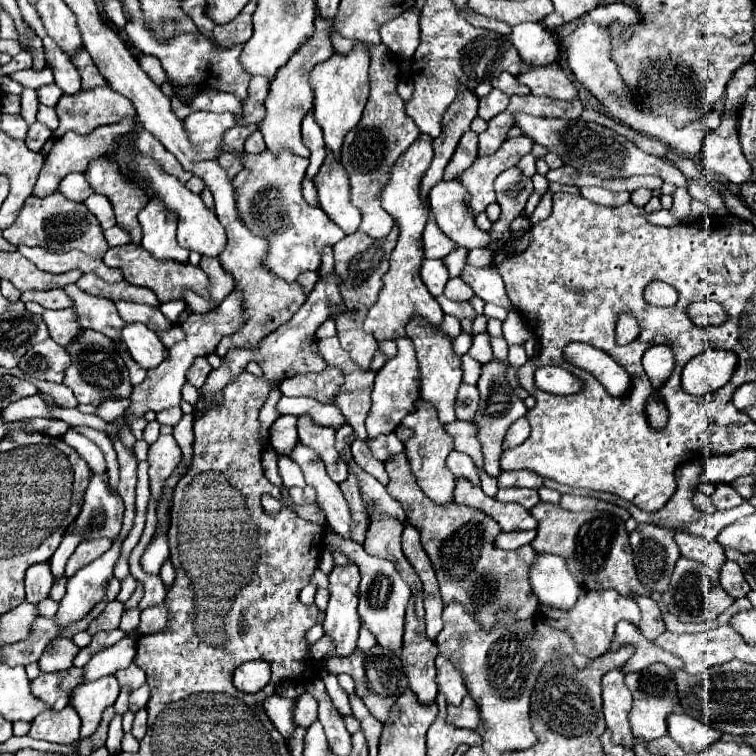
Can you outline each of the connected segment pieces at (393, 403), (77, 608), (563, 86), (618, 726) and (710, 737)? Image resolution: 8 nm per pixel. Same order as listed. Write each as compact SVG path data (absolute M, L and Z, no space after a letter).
M404 336L404 340L398 342L398 354L396 358L388 360L384 368L376 376L376 384L372 390L372 410L366 418L366 430L368 438L376 438L380 434L390 434L394 428L402 422L402 418L410 412L414 412L414 402L420 396L418 382L420 382L420 370L418 370L418 360L412 348L412 340Z
M120 540L112 544L112 548L84 566L66 582L66 596L60 602L56 612L56 624L72 624L72 620L82 620L102 598L106 592L108 580L114 576L114 564L120 556Z
M558 64L530 68L518 76L518 82L528 86L534 96L548 96L558 100L574 100L578 96L576 86Z
M616 668L604 674L602 678L602 698L604 698L604 716L606 724L612 730L614 744L622 748L630 748L634 744L634 736L628 722L628 712L632 708L632 694L624 684L624 670Z
M688 714L668 716L668 736L684 748L688 754L698 754L708 748L712 742L720 740L720 732L690 718Z

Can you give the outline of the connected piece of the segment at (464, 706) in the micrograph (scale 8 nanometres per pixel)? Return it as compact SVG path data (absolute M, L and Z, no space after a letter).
M466 696L460 706L448 704L448 718L446 720L448 720L448 724L452 724L456 728L472 728L474 730L480 724L474 700L470 696Z

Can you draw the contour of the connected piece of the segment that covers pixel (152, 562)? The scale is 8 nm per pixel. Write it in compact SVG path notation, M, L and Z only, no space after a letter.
M160 532L156 536L156 540L146 548L146 552L142 556L142 570L146 574L160 574L160 568L168 558L170 558L168 540L166 540L166 534Z

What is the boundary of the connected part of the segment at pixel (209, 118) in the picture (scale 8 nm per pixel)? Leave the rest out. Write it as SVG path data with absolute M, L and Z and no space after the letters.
M192 112L182 120L182 124L188 128L188 140L196 144L200 160L214 160L218 156L224 132L236 126L236 116L230 112Z

